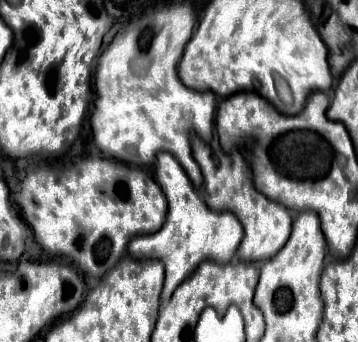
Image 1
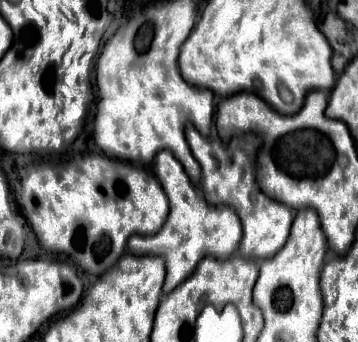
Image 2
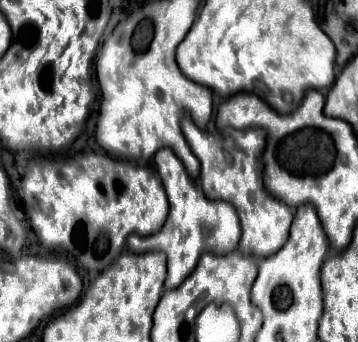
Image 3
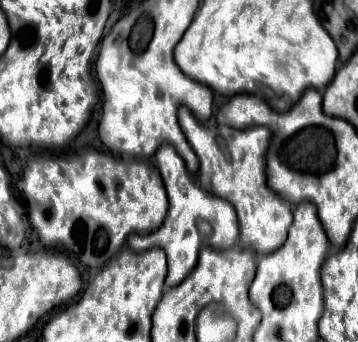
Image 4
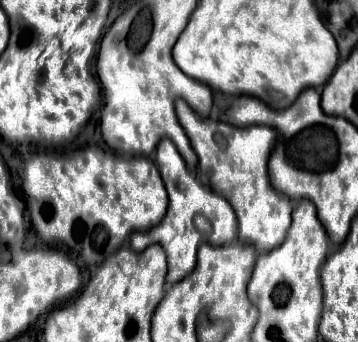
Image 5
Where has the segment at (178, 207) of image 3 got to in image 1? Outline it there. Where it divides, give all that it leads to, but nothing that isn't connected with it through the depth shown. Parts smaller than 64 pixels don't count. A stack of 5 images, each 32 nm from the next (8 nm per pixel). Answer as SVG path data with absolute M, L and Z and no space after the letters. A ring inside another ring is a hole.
M162 152L156 160L156 182L160 184L166 202L168 214L164 226L154 234L134 236L128 244L128 256L132 260L160 260L166 268L166 280L162 290L162 300L168 302L172 292L196 270L198 264L212 260L216 264L228 264L236 256L238 244L244 236L240 222L236 216L220 216L220 212L212 212L206 202L200 198L198 190L188 180L182 166L174 160L172 154Z

